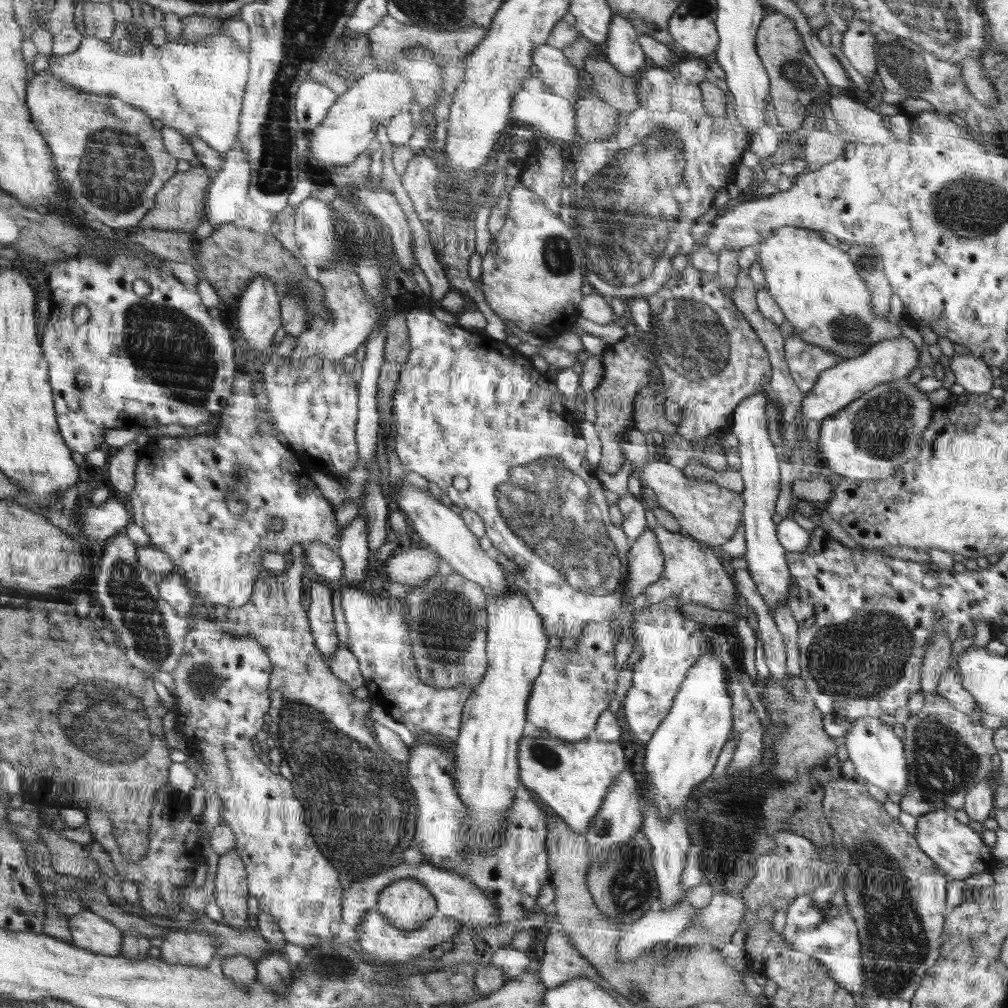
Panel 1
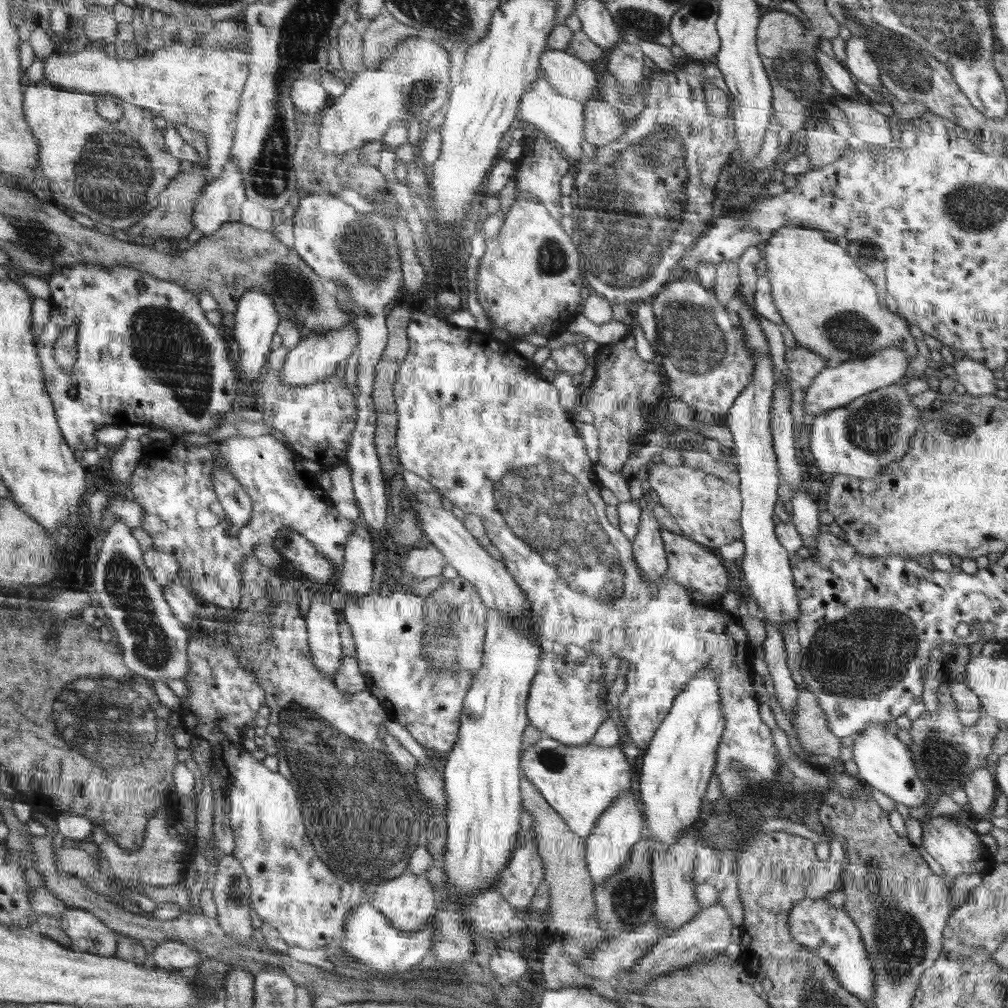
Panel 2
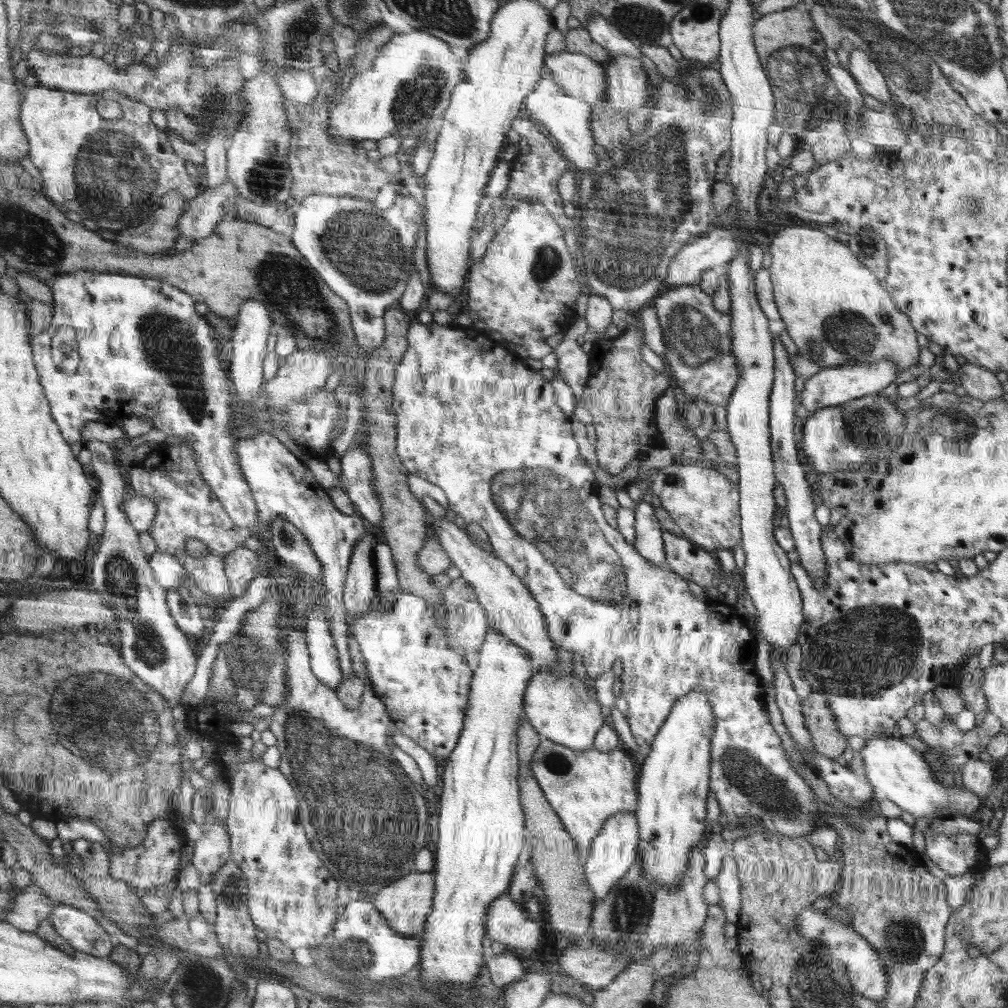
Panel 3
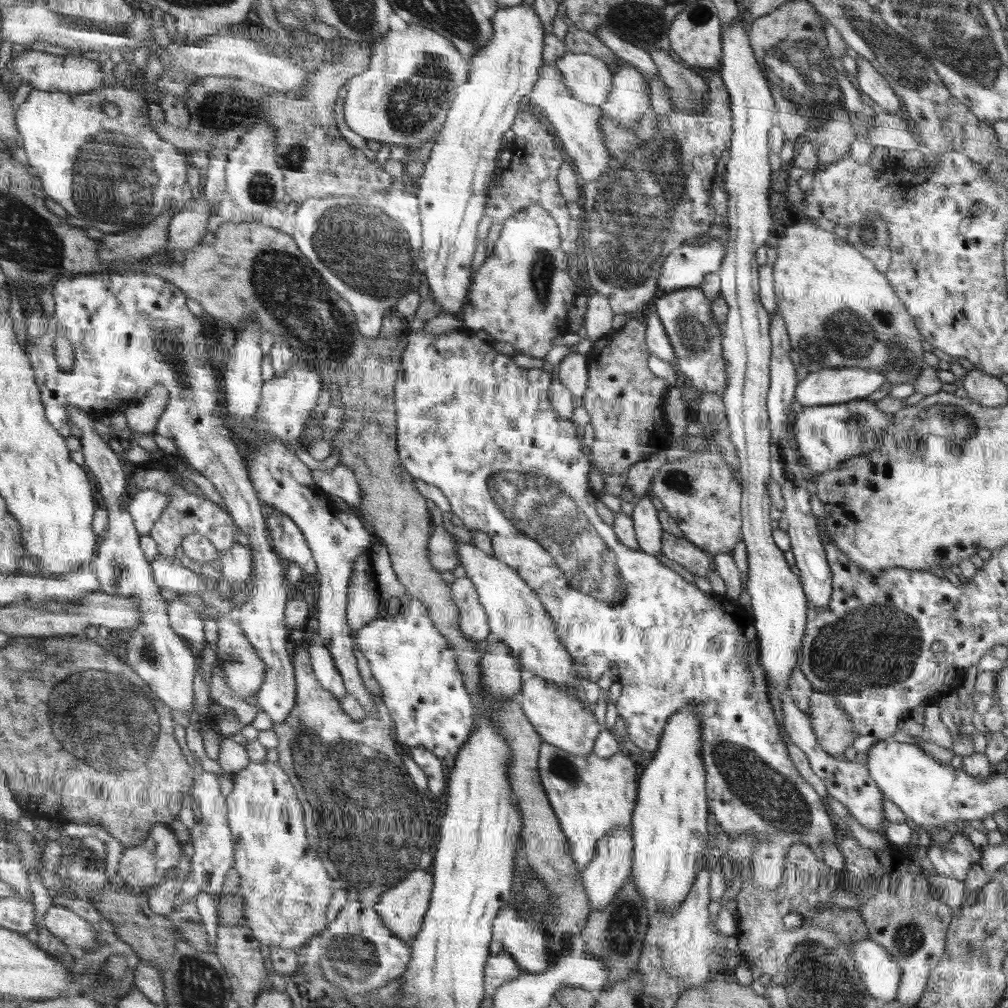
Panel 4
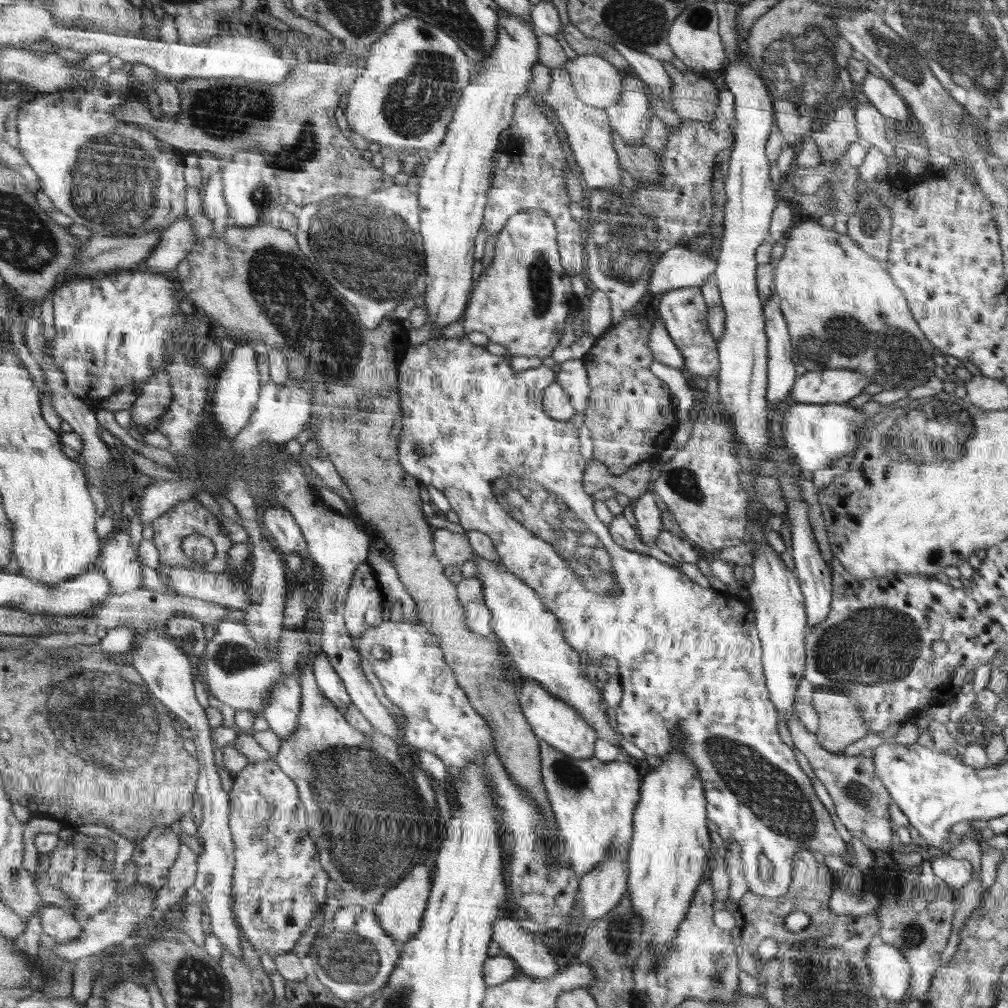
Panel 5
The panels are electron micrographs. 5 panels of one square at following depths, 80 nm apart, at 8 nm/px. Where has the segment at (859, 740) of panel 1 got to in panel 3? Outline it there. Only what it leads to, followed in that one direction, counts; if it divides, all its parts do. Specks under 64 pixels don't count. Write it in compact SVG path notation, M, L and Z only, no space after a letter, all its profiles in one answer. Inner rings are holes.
M876 737L865 742L860 751L860 758L864 769L862 773L867 781L872 785L874 800L877 802L888 798L895 802L901 810L905 810L914 816L948 818L954 816L970 816L978 809L985 806L985 800L976 796L964 785L958 788L945 786L937 774L924 762L923 756L911 745L902 741L898 737Z

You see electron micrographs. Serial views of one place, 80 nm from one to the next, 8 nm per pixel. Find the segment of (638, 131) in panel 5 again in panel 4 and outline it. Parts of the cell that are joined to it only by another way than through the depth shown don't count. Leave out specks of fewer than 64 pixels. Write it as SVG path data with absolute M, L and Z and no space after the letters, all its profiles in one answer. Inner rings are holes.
M629 63L616 64L613 69L615 86L608 96L608 102L600 108L616 124L633 132L636 122L640 122L646 112L652 110L648 81Z

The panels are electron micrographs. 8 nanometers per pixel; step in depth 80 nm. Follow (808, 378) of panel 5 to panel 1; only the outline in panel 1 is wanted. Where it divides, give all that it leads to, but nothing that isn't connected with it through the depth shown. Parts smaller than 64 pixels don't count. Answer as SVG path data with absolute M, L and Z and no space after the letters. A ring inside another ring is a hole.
M908 337L890 338L874 343L864 354L842 360L835 367L820 374L813 390L803 398L801 413L806 420L827 419L875 386L908 377L911 371L921 365L918 355L919 351Z

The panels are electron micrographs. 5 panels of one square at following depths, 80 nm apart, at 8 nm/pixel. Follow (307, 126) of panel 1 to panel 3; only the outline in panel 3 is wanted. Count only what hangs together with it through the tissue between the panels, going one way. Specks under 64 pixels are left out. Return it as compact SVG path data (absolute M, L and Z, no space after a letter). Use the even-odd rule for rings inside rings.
M281 68L276 71L276 84L279 84L286 101L312 105L318 97L318 84L310 71L288 71L287 68Z

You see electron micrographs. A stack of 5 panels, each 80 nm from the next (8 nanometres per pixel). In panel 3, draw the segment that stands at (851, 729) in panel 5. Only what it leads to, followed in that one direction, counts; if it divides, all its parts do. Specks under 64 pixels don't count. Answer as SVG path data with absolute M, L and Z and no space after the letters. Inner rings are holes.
M812 692L801 702L804 726L810 733L813 749L830 759L841 760L847 736L838 731L838 719L832 714L828 698Z

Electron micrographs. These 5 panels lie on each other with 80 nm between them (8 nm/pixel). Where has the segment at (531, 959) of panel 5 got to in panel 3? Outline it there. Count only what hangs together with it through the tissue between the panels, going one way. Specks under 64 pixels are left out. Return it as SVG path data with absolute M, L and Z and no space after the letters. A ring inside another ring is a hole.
M500 895L491 904L486 919L488 938L504 943L507 952L515 953L528 968L530 961L526 956L532 958L529 954L536 952L542 940L539 923L535 919L527 919L524 909L506 895Z

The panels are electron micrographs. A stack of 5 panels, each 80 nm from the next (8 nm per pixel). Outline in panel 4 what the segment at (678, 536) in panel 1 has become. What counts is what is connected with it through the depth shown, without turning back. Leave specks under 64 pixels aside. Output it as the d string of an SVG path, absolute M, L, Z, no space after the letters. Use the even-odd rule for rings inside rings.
M663 531L662 543L661 552L666 559L680 564L692 575L708 578L708 571L713 564L708 554L699 546L666 531Z

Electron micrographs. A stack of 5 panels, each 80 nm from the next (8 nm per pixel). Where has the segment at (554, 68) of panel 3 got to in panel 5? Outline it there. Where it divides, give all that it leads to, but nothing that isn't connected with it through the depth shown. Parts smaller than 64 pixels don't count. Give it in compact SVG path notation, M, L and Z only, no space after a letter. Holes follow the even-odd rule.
M578 55L567 59L564 69L572 77L572 87L581 102L596 108L620 104L625 94L624 72L598 55Z

